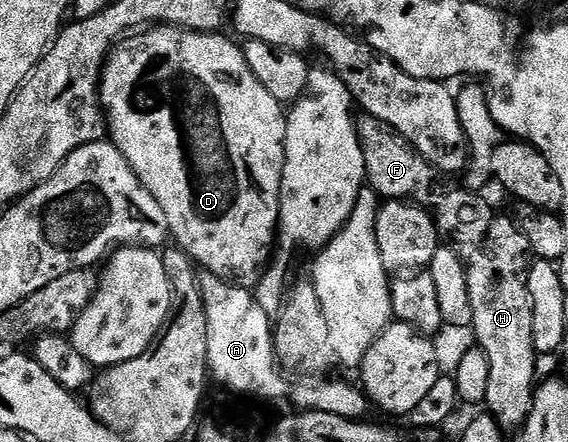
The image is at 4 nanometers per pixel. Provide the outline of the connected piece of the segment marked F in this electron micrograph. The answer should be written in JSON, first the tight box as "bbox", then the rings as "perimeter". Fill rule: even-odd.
{"bbox":[356,115,434,203],"perimeter":[[[364,115],[356,122],[356,134],[362,147],[362,155],[368,172],[367,184],[376,192],[377,198],[389,201],[413,201],[416,203],[431,202],[432,177],[434,170],[420,152],[398,131],[394,131],[386,123]]]}

